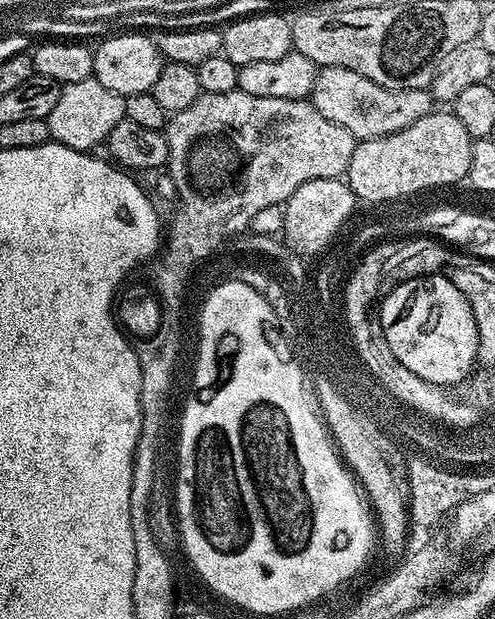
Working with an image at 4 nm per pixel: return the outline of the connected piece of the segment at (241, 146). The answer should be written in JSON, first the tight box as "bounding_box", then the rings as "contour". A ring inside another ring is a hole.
{"bounding_box":[165,90,357,257],"contour":[[[238,90],[229,94],[209,94],[208,92],[200,94],[197,102],[193,102],[193,106],[188,106],[187,109],[174,113],[168,119],[165,135],[169,142],[169,158],[165,172],[171,177],[175,187],[177,204],[183,207],[183,217],[179,220],[179,228],[175,228],[169,233],[169,240],[175,244],[175,248],[187,248],[187,252],[191,252],[191,256],[201,257],[203,257],[203,252],[214,253],[220,246],[225,245],[231,237],[248,231],[253,217],[261,210],[265,210],[265,206],[286,204],[288,198],[293,194],[293,190],[297,190],[297,186],[305,186],[305,182],[309,182],[313,178],[342,177],[346,173],[349,158],[353,156],[353,150],[357,143],[355,137],[349,134],[349,130],[345,130],[345,126],[337,126],[337,122],[329,122],[329,118],[317,114],[310,99],[257,98],[253,94],[245,94]]]}

